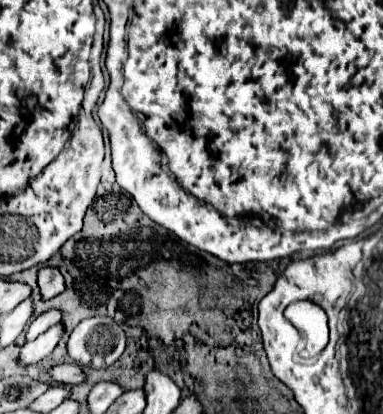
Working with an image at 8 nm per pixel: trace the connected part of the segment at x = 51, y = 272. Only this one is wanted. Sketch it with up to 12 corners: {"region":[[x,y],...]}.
{"region":[[58,268],[38,270],[42,300],[64,292],[64,278]]}

